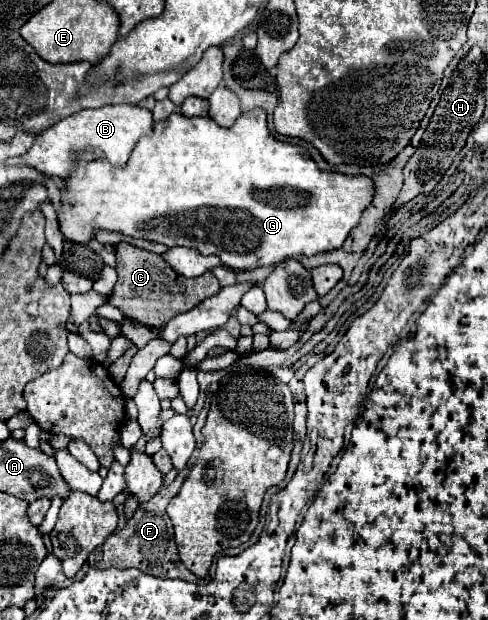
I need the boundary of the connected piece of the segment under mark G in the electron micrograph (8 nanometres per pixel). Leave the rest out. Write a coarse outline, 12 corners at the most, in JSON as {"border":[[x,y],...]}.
{"border":[[254,108],[174,112],[124,168],[82,158],[60,230],[234,272],[340,248],[372,178]]}

